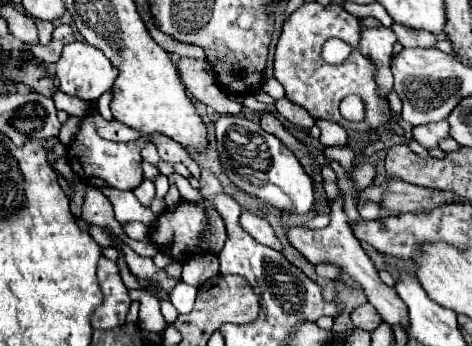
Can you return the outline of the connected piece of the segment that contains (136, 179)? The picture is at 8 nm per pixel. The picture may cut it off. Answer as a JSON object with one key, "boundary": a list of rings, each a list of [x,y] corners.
{"boundary":[[[85,120],[79,134],[75,136],[75,142],[71,144],[67,156],[73,166],[73,172],[87,182],[89,186],[111,186],[117,190],[135,190],[143,182],[143,170],[141,170],[141,148],[147,144],[147,138],[139,138],[135,142],[109,142],[99,138],[95,132],[95,126],[91,120]]]}

